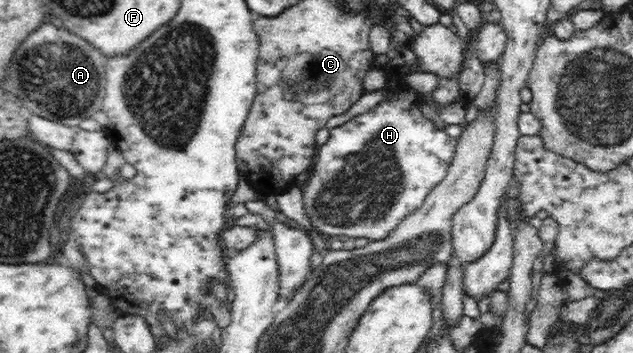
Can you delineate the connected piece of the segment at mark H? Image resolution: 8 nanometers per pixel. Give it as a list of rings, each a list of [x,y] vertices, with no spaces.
[[[394,87],[390,93],[395,98],[354,117],[345,125],[330,129],[330,138],[317,149],[313,162],[316,169],[310,169],[312,177],[303,199],[306,215],[320,234],[383,240],[407,215],[414,213],[446,177],[455,155],[456,140],[428,121],[418,107],[412,107],[416,101],[414,91],[408,93]]]

